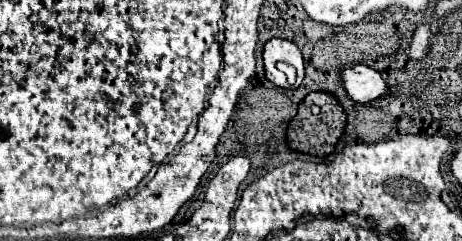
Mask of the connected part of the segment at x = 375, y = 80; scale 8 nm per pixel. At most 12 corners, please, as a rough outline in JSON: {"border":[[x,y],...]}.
{"border":[[356,64],[342,72],[354,102],[372,102],[388,90],[382,74]]}

